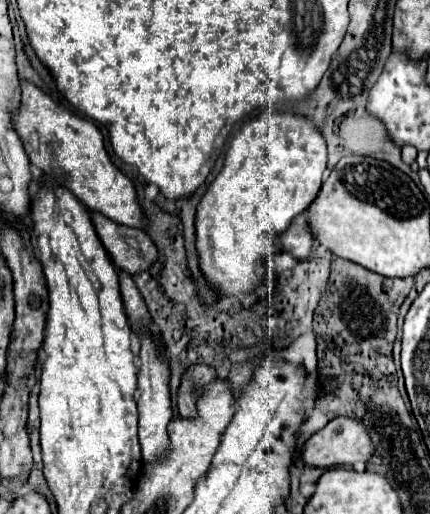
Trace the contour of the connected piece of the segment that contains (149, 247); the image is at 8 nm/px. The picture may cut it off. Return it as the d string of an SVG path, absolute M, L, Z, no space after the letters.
M91 209L89 215L105 251L119 269L133 275L149 269L149 265L157 259L157 249L153 241L141 229L125 227Z

